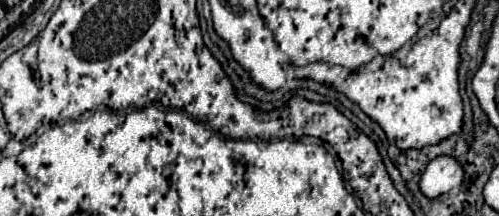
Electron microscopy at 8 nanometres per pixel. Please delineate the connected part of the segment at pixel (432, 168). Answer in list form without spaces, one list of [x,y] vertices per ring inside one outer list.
[[[441,155],[441,157],[435,157],[427,165],[425,173],[421,175],[419,187],[427,197],[435,199],[435,197],[445,195],[453,187],[459,187],[463,181],[463,175],[465,175],[465,171],[455,157]]]

